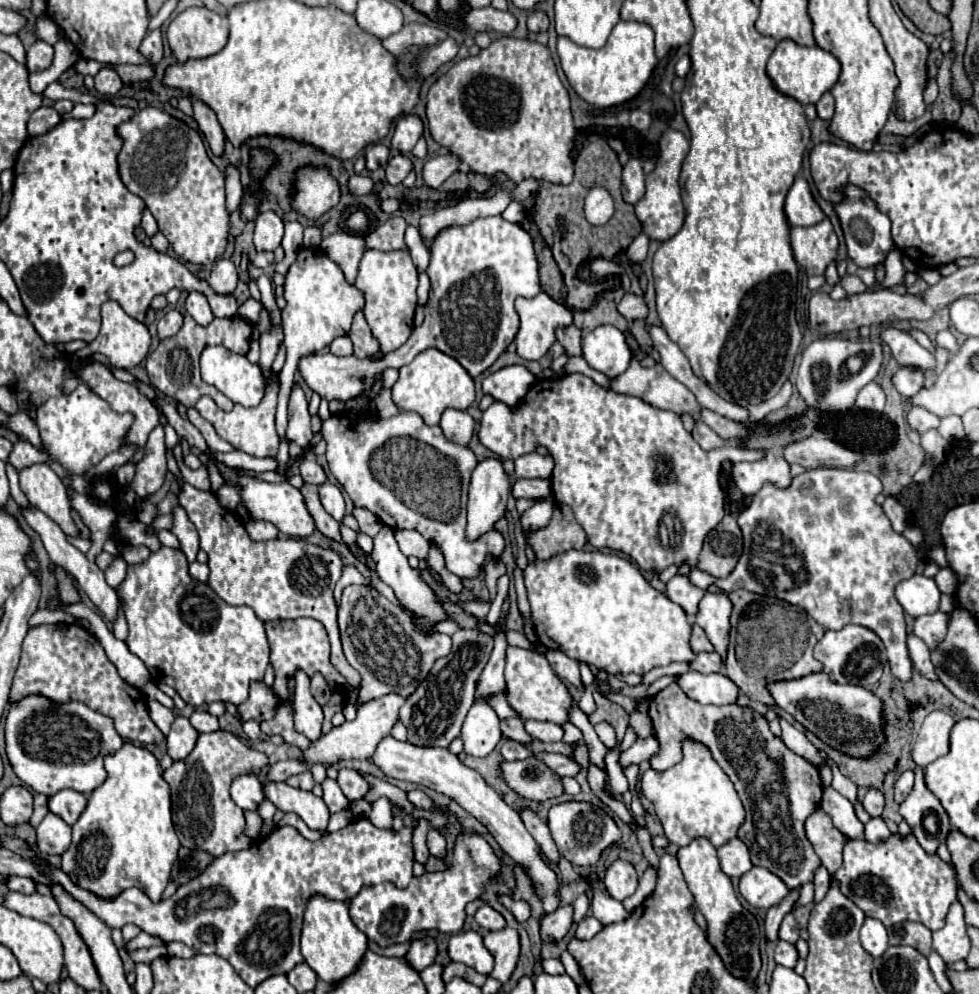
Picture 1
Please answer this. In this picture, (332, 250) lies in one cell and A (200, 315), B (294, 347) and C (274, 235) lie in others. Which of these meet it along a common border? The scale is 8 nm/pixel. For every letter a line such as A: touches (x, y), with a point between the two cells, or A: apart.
A: apart
B: touches (338, 265)
C: apart

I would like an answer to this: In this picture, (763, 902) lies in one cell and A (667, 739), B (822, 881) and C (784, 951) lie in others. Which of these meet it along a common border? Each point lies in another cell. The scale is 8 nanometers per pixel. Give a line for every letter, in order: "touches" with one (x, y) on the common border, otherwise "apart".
A: touches (774, 874)
B: apart
C: apart

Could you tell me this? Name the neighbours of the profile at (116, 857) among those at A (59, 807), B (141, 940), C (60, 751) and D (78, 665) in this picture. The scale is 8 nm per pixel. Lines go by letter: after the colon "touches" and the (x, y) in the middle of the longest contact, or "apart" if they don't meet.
A: touches (82, 811)
B: apart
C: touches (104, 767)
D: touches (133, 741)

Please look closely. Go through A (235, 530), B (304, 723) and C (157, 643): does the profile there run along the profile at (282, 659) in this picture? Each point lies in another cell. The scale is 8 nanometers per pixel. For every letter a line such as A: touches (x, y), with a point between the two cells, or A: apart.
A: touches (328, 638)
B: touches (303, 671)
C: touches (267, 641)

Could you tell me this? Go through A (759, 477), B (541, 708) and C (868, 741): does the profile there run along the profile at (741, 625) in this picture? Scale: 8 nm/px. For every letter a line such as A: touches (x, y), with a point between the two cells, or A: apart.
A: apart
B: apart
C: touches (790, 679)

